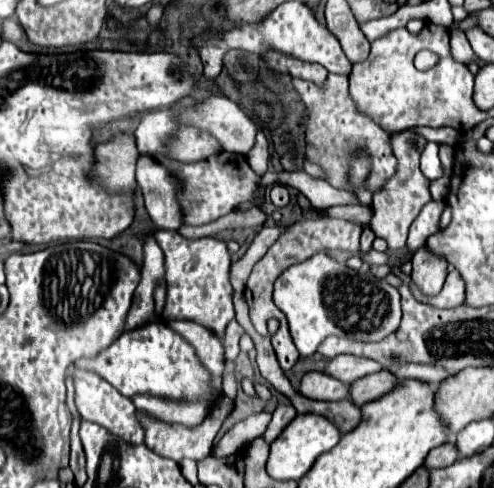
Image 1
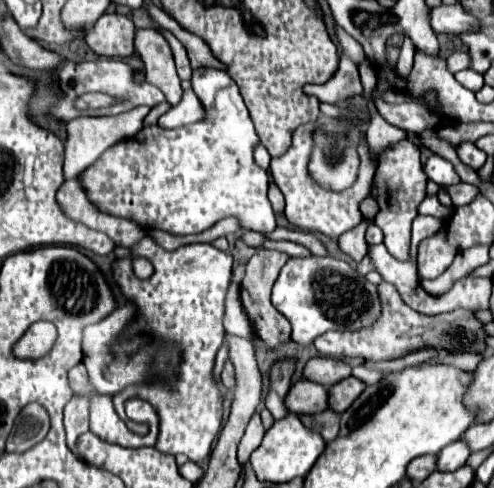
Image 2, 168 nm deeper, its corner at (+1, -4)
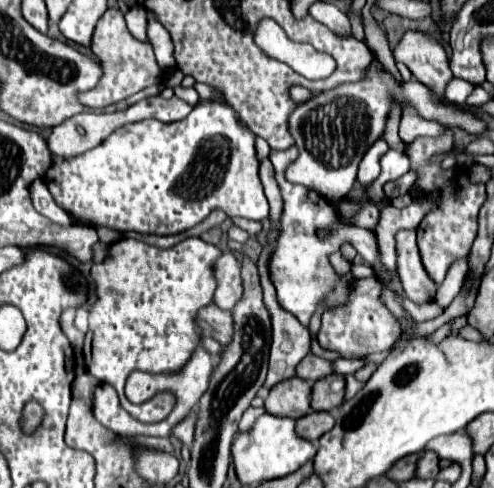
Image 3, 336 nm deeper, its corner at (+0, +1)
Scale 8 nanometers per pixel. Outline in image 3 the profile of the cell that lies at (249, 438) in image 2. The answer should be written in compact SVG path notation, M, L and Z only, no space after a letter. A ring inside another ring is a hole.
M250 406L242 415L239 422L239 431L249 431L253 426L253 423L265 413L264 407L252 407Z

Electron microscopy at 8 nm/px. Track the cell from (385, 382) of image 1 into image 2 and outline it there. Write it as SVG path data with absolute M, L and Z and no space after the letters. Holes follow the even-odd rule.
M354 376L334 384L330 388L330 402L332 402L332 410L336 412L344 412L350 408L350 404L364 392L366 384Z

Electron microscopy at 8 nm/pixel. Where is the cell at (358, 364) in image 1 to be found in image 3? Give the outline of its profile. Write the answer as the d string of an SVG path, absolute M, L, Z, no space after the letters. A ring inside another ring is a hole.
M313 353L305 355L303 361L295 369L295 375L299 379L305 379L307 383L315 383L315 381L319 381L319 379L331 375L331 373L333 373L331 363L327 359L321 359L321 357L313 355Z

